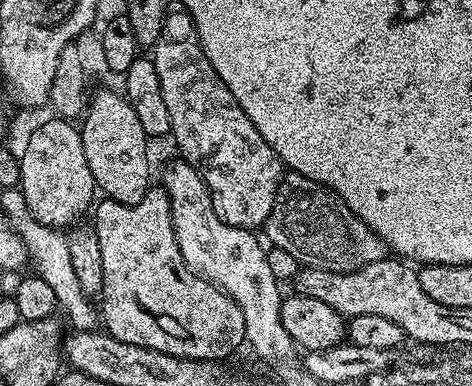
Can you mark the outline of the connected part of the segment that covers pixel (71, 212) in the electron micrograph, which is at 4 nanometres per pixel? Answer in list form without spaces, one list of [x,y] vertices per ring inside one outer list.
[[[51,119],[42,121],[29,134],[24,144],[24,153],[19,153],[18,190],[24,195],[28,215],[46,226],[64,230],[75,225],[88,207],[88,211],[93,207],[92,195],[97,195],[98,189],[82,150],[79,127],[71,120]]]

